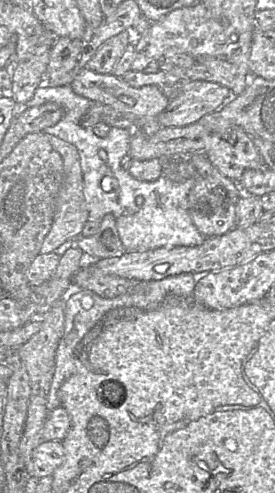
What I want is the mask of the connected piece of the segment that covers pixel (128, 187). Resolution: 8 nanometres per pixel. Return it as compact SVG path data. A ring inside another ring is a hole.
M47 83L41 84L27 103L19 104L19 112L45 103L56 103L64 109L62 119L56 125L46 128L44 133L56 136L77 148L83 173L83 192L88 209L88 220L101 223L105 215L113 214L119 238L126 252L194 247L205 241L205 236L195 227L187 210L187 198L194 185L193 179L173 182L162 175L153 182L145 182L134 178L121 166L121 160L129 153L133 130L111 127L108 135L101 138L94 134L92 128L81 127L79 124L81 117L95 102L77 95L70 85L54 87ZM101 149L107 154L106 161L103 161L98 154ZM106 176L115 178L116 189L109 192L102 189L101 182Z

